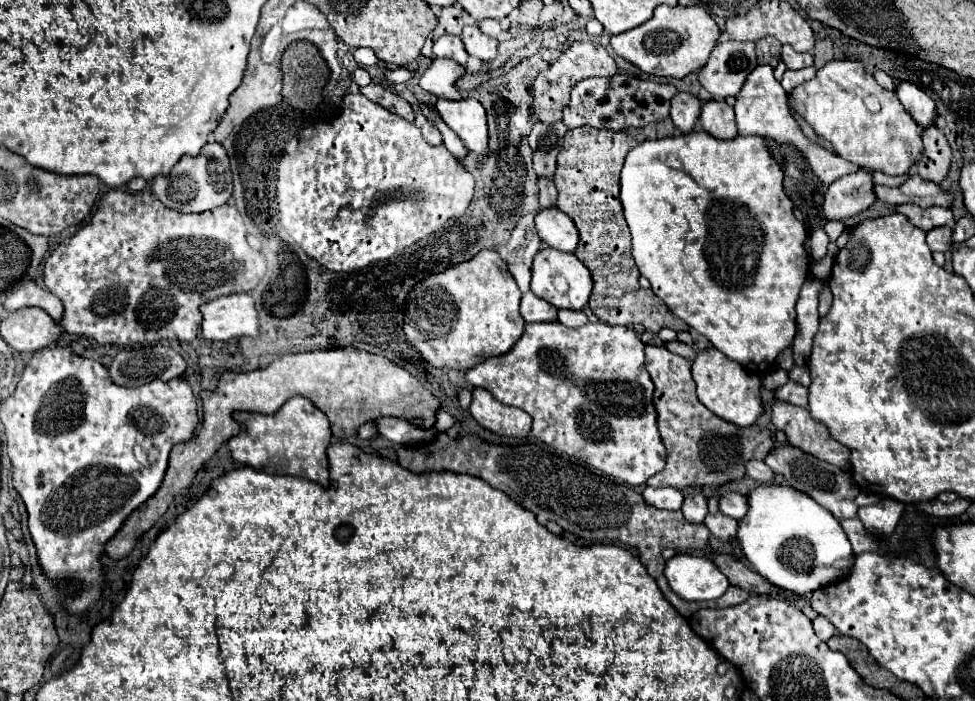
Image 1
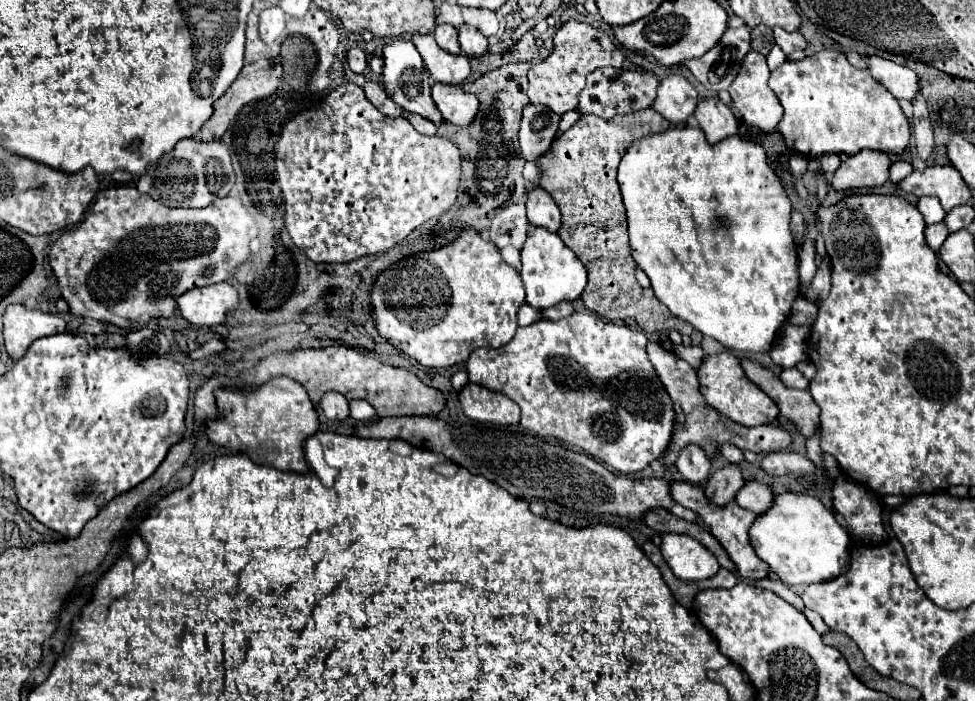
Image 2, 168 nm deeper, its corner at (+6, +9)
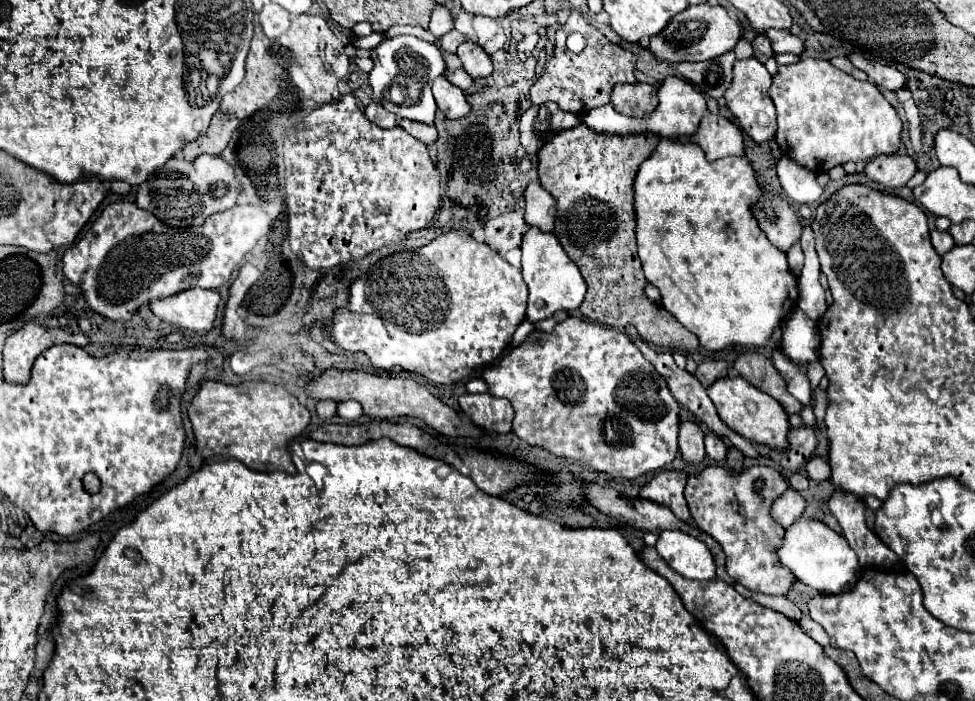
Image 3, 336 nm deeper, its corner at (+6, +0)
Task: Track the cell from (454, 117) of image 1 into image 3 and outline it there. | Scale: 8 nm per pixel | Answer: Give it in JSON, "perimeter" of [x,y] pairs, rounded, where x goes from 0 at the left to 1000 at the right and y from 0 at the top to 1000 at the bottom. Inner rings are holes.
{"perimeter":[[[454,107],[444,116],[444,138],[448,144],[450,158],[458,170],[475,170],[483,161],[483,150],[477,141],[477,133],[463,121]]]}

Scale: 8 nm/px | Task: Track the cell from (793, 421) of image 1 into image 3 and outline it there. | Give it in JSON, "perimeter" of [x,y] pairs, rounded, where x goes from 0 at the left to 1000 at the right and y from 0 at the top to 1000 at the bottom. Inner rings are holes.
{"perimeter":[[[760,504],[754,512],[752,524],[772,552],[781,552],[781,558],[785,558],[787,563],[797,569],[801,575],[801,581],[807,586],[807,592],[822,592],[824,578],[815,566],[809,563],[805,544],[793,524],[791,512],[776,506],[776,504]]]}

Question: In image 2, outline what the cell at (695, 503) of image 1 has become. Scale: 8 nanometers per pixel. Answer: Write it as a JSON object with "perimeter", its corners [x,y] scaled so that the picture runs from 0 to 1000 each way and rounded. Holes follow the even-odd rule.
{"perimeter":[[[705,633],[692,659],[694,670],[709,690],[721,690],[729,673],[729,656],[725,645],[715,633]]]}

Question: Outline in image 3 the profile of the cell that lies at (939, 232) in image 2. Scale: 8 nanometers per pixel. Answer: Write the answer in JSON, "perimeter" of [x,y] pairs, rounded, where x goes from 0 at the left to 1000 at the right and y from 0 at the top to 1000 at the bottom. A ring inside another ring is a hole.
{"perimeter":[[[955,330],[955,347],[957,347],[957,355],[963,361],[963,364],[969,364],[977,350],[979,350],[979,344],[977,344],[977,338],[969,330],[969,332],[965,332],[965,330]]]}

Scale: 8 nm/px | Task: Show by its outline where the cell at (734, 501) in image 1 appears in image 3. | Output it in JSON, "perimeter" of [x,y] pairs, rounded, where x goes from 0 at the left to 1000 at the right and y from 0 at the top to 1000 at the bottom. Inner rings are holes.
{"perimeter":[[[807,698],[799,712],[795,712],[795,718],[791,718],[791,740],[807,752],[824,732],[824,723],[824,709],[815,698]]]}

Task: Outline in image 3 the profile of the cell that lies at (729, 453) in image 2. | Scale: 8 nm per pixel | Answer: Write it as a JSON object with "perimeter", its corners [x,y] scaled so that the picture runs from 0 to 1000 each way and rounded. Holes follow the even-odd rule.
{"perimeter":[[[727,618],[723,623],[723,643],[725,643],[725,652],[729,652],[733,660],[742,660],[746,655],[746,635],[739,629],[739,623]]]}

